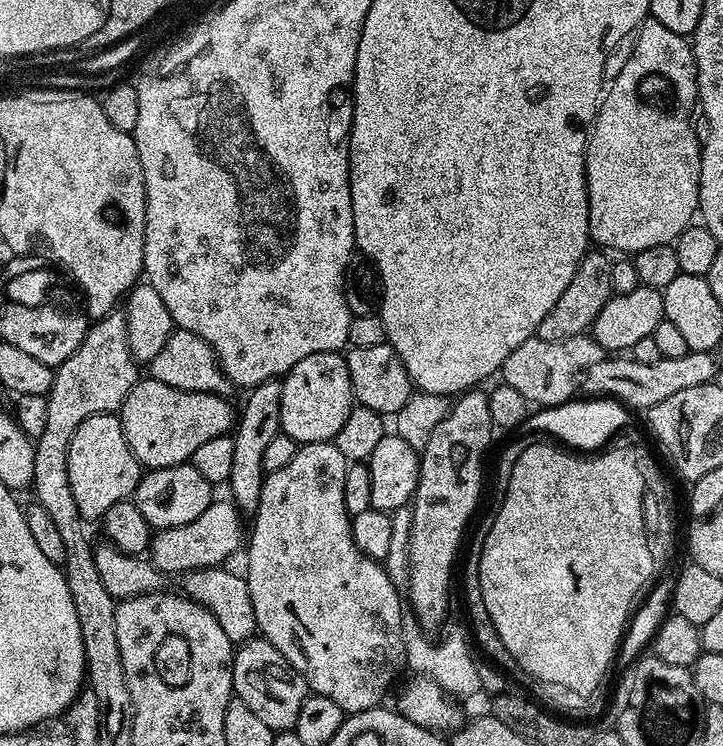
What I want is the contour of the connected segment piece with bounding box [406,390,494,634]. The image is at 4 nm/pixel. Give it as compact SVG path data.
M469 390L463 394L457 395L451 401L446 418L442 418L442 422L438 422L438 426L434 426L434 431L430 433L430 442L426 442L426 446L420 452L420 477L418 478L418 486L416 494L412 498L412 525L410 526L410 538L408 539L408 574L406 577L406 585L408 584L408 594L406 590L406 600L412 603L412 612L415 623L419 625L425 633L433 634L444 624L444 619L448 616L448 591L452 588L452 567L457 567L458 556L456 560L456 551L460 548L460 543L464 540L464 531L468 528L468 523L472 520L472 515L476 512L476 503L480 500L480 491L484 488L484 455L488 452L488 447L492 444L492 432L494 433L494 425L490 418L490 402L488 401L488 392L484 390Z

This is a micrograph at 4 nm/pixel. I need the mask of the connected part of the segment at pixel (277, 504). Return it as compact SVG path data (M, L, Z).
M323 440L317 444L299 445L294 458L290 458L289 464L282 466L282 470L274 470L265 475L262 498L258 502L258 510L254 513L253 520L256 521L253 524L251 521L250 539L246 544L246 552L248 548L246 579L250 598L253 599L254 614L257 615L259 635L270 641L283 654L286 662L290 662L290 666L294 666L294 670L298 670L302 674L304 683L315 695L325 696L334 702L338 702L338 706L342 706L342 710L346 714L351 714L353 712L365 712L377 707L383 701L380 699L387 694L392 679L399 674L400 667L402 669L405 667L404 626L406 617L400 610L402 594L401 591L399 594L396 590L398 588L397 581L388 575L387 567L381 561L371 560L369 556L362 554L362 550L358 550L358 546L352 537L352 517L348 515L346 510L346 494L344 493L348 465L349 461L344 459L342 450L338 450L336 443Z

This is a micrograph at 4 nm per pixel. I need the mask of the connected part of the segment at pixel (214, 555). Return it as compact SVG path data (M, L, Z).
M213 499L212 504L186 526L161 528L153 535L150 545L150 561L161 574L180 572L187 574L200 568L214 568L223 565L236 551L241 551L246 540L246 520L231 499Z

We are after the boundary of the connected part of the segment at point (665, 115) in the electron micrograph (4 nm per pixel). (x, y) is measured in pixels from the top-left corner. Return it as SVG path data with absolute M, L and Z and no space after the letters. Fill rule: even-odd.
M645 18L640 23L634 33L635 40L636 45L625 58L620 73L613 80L611 77L610 87L603 93L600 107L596 109L596 118L592 121L588 149L584 151L590 206L588 235L593 245L616 254L635 254L650 250L650 246L672 244L678 234L682 234L682 230L693 223L700 206L701 137L696 137L686 117L640 101L640 83L647 76L661 76L672 87L672 96L678 107L697 107L696 59L691 43L685 37L674 34L674 30L666 30L662 22L651 18Z

